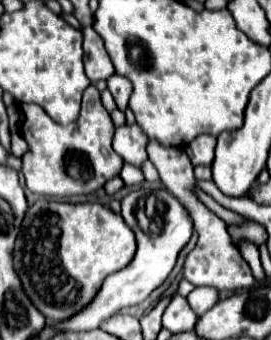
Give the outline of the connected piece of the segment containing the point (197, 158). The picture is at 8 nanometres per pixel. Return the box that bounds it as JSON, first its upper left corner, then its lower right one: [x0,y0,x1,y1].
[187,134,217,166]

